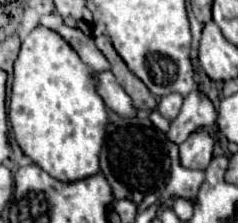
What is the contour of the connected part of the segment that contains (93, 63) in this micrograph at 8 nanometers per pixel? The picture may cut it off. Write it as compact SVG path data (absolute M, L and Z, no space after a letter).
M60 25L56 31L64 37L64 41L68 41L68 45L72 45L72 49L78 53L78 57L80 57L90 69L94 69L96 73L110 69L110 63L108 63L108 61L104 59L104 55L96 49L92 37L86 37L80 29L72 29L72 27L66 27L66 25Z

